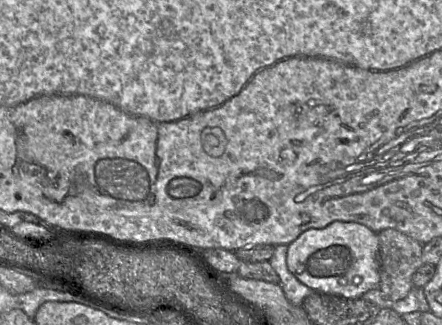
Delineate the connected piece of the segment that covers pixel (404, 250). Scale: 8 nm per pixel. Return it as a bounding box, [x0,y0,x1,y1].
[361,229,422,309]

